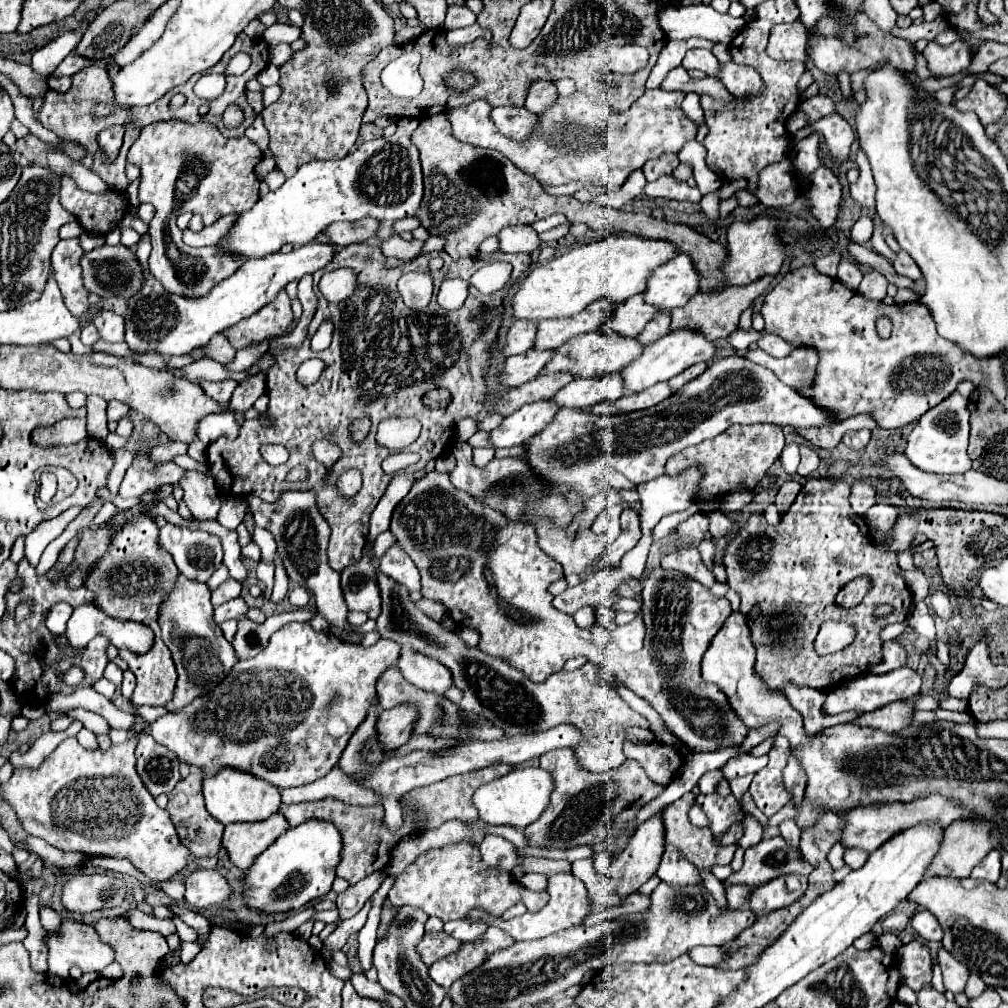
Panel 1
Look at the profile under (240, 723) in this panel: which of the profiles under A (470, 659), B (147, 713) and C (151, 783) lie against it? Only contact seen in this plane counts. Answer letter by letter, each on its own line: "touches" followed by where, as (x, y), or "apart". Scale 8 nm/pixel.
A: touches (393, 640)
B: touches (155, 720)
C: touches (162, 744)

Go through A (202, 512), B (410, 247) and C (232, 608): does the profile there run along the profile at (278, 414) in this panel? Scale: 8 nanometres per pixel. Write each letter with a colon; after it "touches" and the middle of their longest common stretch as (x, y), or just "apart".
A: touches (216, 486)
B: touches (382, 250)
C: apart

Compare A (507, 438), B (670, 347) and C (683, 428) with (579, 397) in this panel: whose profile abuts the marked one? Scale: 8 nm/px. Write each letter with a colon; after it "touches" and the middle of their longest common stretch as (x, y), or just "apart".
A: touches (556, 401)
B: touches (623, 382)
C: touches (573, 407)

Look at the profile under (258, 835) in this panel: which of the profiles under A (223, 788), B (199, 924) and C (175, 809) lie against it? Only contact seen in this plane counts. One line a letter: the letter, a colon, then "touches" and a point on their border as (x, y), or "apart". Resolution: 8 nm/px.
A: touches (254, 820)
B: apart
C: touches (222, 837)

